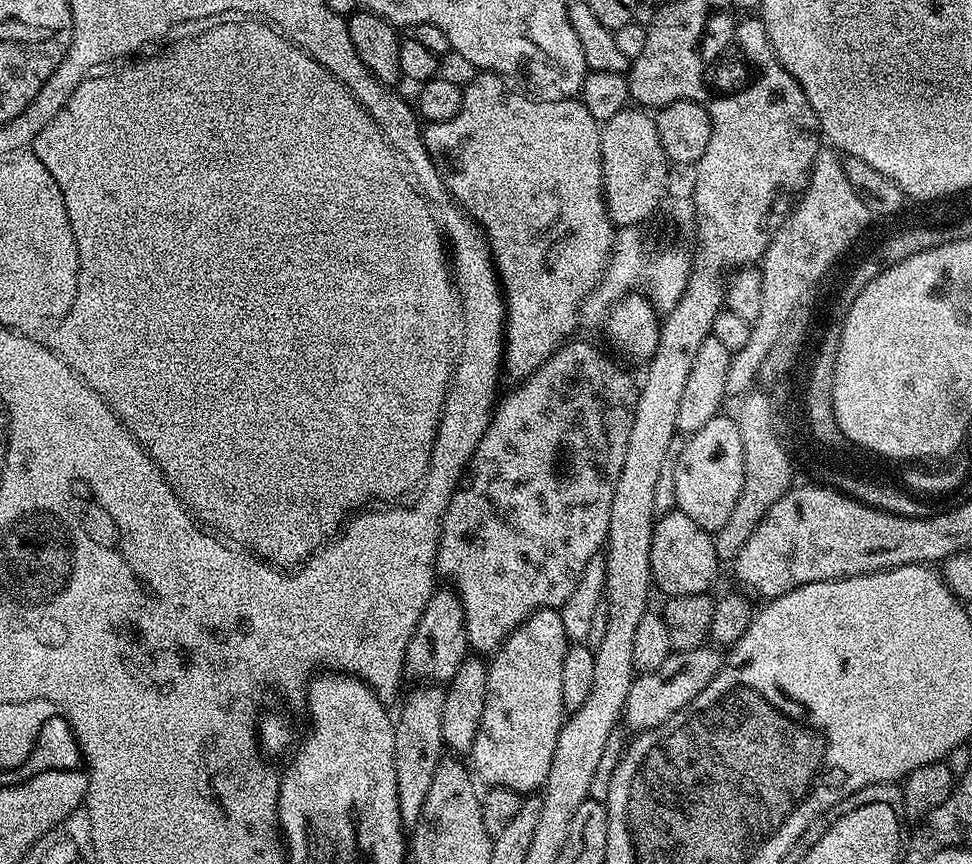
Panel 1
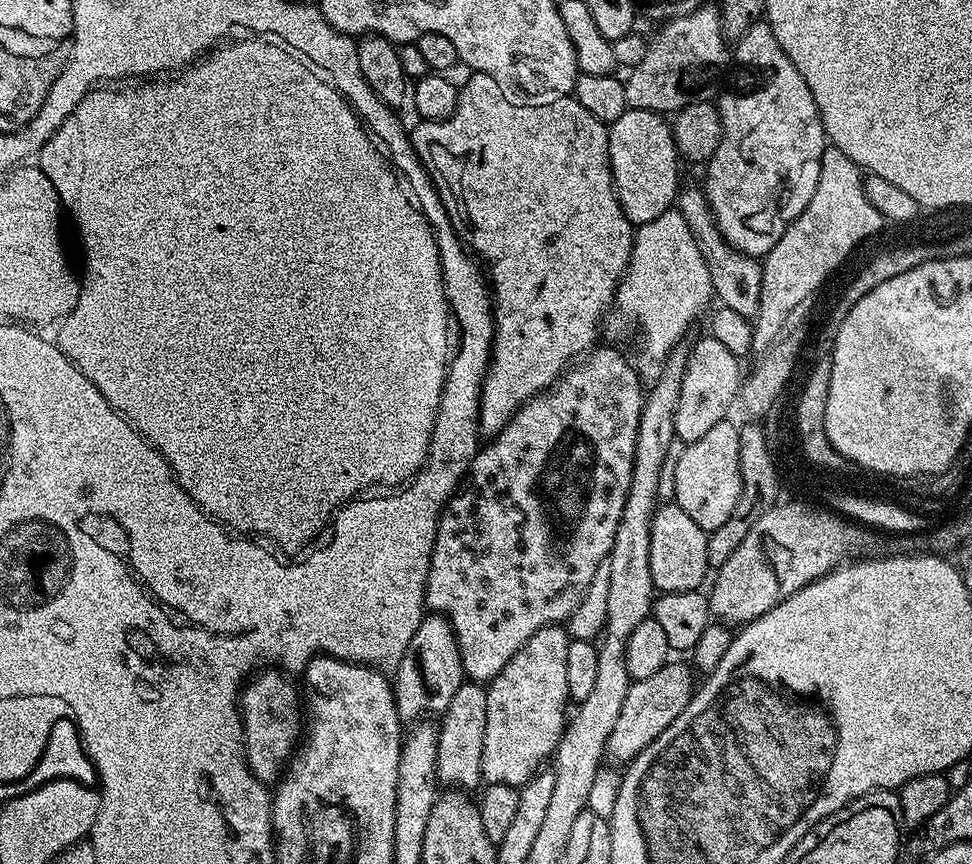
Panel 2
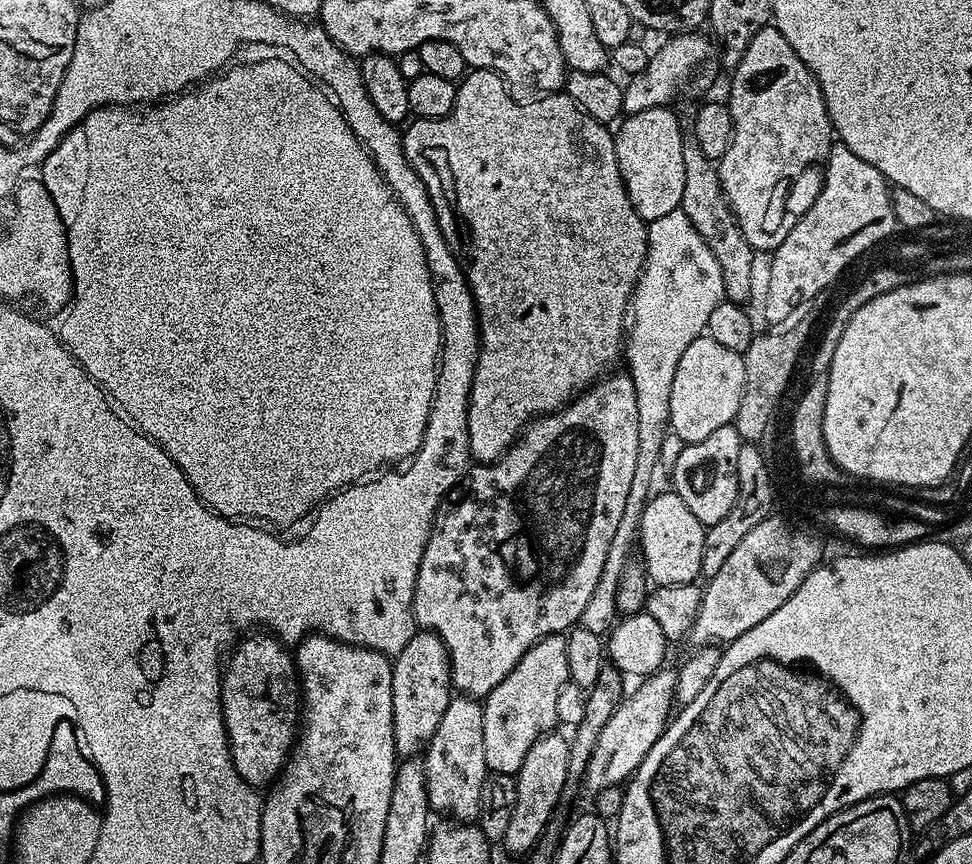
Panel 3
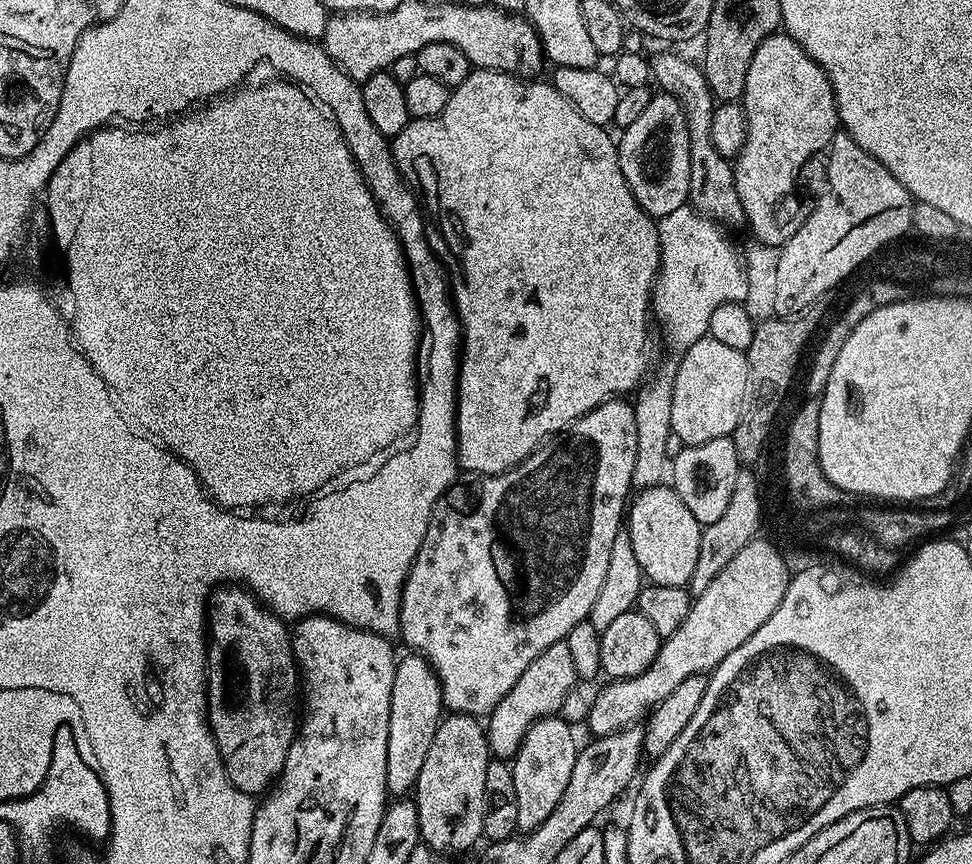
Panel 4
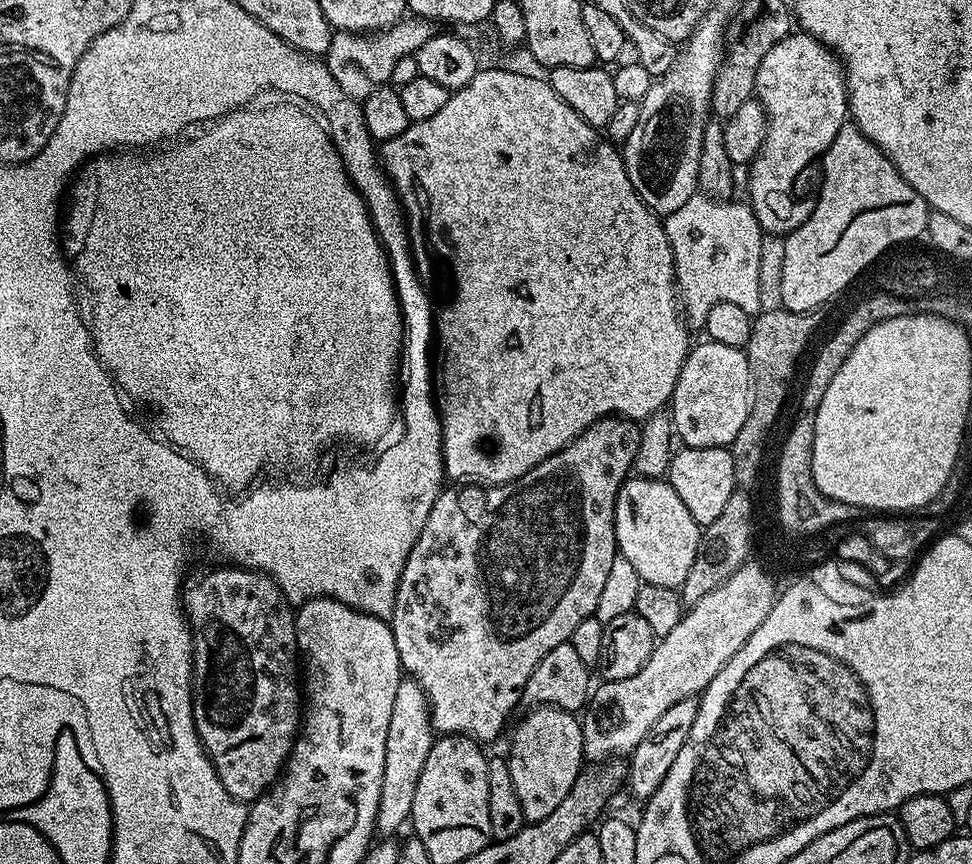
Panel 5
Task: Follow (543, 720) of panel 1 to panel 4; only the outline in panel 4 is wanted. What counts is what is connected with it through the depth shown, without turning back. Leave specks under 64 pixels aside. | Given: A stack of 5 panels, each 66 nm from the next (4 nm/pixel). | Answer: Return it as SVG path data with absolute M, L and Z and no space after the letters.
M561 642L550 646L530 666L526 666L522 678L514 682L510 694L494 706L491 716L486 720L488 733L488 751L496 758L511 758L520 748L522 738L528 732L530 725L543 716L555 716L561 710L568 691L578 684L578 677L574 670L574 662L570 658L570 646L567 642Z

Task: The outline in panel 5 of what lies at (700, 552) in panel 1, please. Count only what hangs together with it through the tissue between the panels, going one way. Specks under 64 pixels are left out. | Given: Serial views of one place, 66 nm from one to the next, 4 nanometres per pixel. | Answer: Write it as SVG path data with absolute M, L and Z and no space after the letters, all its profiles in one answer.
M633 475L618 490L614 510L618 554L634 566L645 584L679 589L690 574L690 566L694 566L701 531L667 479Z

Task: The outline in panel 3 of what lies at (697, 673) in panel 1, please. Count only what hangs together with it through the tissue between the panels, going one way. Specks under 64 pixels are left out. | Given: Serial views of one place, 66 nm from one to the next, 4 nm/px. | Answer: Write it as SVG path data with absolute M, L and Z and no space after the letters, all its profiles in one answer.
M661 670L652 676L643 677L637 683L640 685L621 699L610 722L602 726L602 734L598 734L594 742L590 762L582 777L582 784L589 788L589 793L595 794L604 788L620 786L631 780L642 758L646 758L650 746L658 742L658 738L668 727L676 704L676 672L668 671Z

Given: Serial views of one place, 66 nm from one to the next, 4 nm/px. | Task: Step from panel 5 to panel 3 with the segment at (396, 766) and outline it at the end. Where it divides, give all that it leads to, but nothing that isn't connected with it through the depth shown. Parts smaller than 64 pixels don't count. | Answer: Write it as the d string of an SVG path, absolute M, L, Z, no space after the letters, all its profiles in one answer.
M418 630L392 660L394 746L397 757L415 757L427 745L434 730L438 730L438 722L442 722L442 714L446 714L446 706L453 695L452 667L442 638L435 632Z

